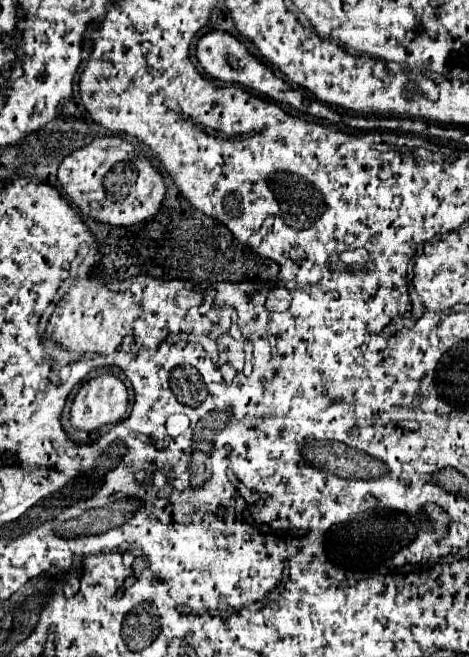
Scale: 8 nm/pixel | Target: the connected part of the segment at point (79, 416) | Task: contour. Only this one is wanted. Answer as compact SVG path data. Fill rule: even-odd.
M97 376L81 386L73 400L71 408L71 424L73 428L81 428L85 432L95 430L105 424L117 424L127 410L127 388L117 376Z

